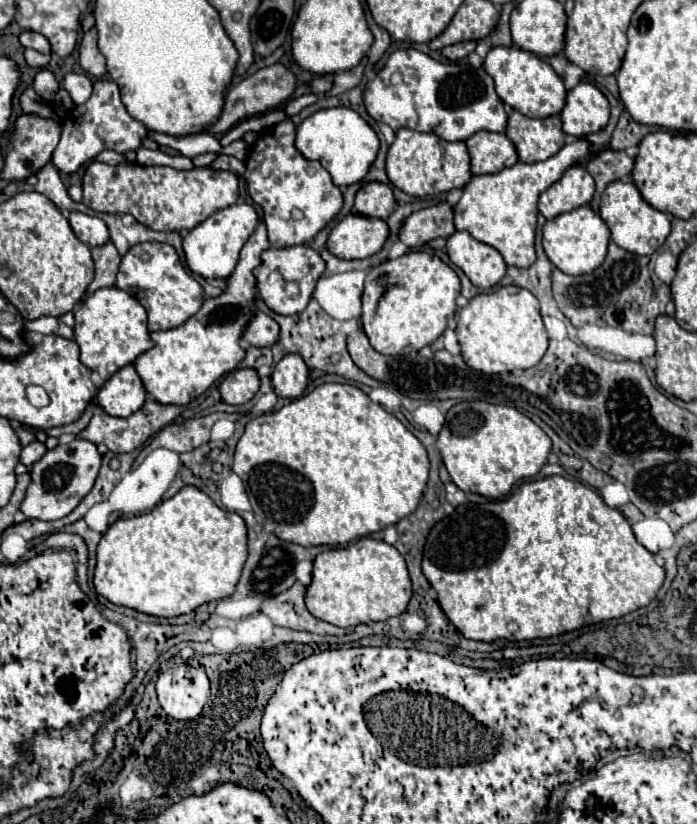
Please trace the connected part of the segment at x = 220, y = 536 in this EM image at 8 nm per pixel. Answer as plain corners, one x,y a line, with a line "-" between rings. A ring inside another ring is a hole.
184,486
176,496
160,502
150,512
116,520
108,532
102,534
96,556
94,588
98,594
112,604
134,608
142,614
172,618
192,612
200,604
232,596
248,556
246,524
236,512
218,508
196,486

